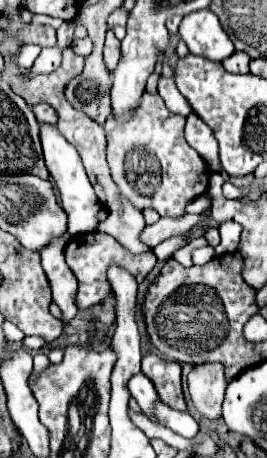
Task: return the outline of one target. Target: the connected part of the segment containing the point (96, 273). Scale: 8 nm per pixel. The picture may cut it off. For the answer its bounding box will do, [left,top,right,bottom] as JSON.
[65,232,157,308]

